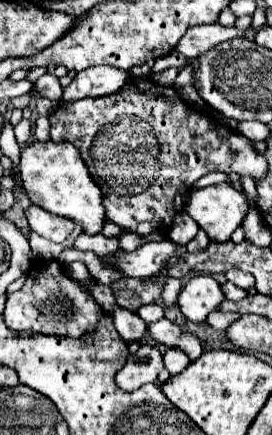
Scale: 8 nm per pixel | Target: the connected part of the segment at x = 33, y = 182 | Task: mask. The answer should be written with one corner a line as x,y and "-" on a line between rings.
52,141
46,143
32,143
22,151
20,159
20,177
24,183
24,189
30,197
30,201
38,207
42,207
48,213
72,219
74,223
80,223
84,233
96,235
102,231
102,225
106,221
104,215
104,195
100,187
94,183
94,179
88,173
88,167
84,165
80,153
70,143
54,145

